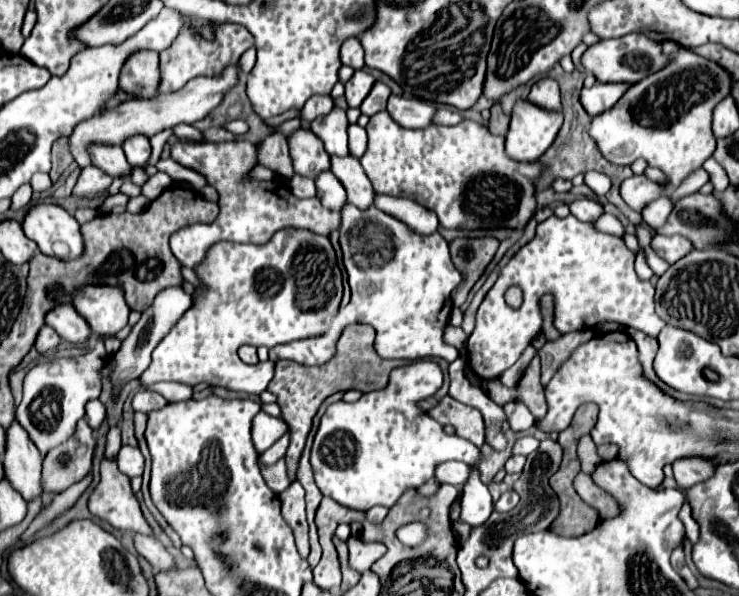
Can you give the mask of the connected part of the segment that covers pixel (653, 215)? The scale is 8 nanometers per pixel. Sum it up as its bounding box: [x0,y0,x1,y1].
[641,195,671,227]

